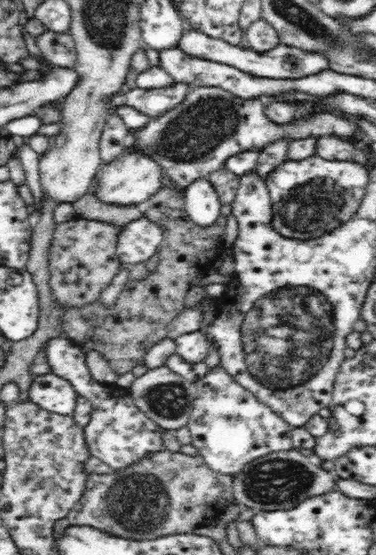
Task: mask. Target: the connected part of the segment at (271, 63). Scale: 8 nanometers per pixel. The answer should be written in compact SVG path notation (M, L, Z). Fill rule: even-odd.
M189 27L182 33L182 38L179 40L177 47L190 56L230 65L254 76L269 79L302 78L316 74L321 70L330 69L326 55L321 52L306 52L300 47L292 47L285 44L279 44L266 52L256 52L244 44L233 45L225 40L214 38Z

